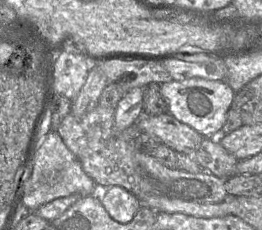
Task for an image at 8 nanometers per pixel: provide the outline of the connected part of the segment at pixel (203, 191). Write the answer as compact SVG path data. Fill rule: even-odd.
M98 105L82 118L69 113L57 128L65 145L80 161L83 170L97 187L117 185L135 196L159 195L197 203L221 203L226 199L226 179L209 172L190 173L170 169L152 155L137 150L135 139L140 131L137 124L122 131L116 130L114 112L115 108Z

